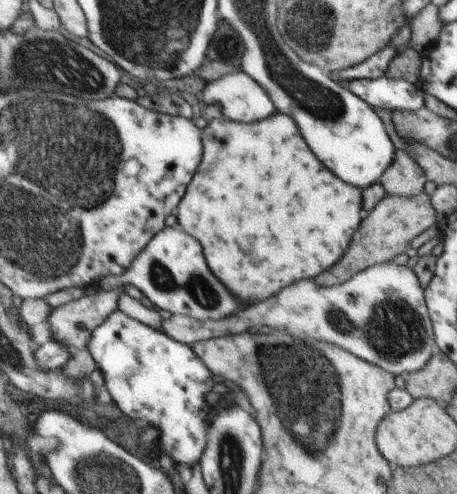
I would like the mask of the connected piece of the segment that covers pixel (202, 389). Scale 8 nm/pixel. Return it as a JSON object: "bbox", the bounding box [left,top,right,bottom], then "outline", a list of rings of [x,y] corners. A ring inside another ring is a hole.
{"bbox":[87,309,214,466],"outline":[[[118,309],[112,312],[104,322],[100,322],[92,334],[88,336],[87,350],[104,378],[105,394],[108,401],[120,406],[120,410],[130,416],[132,420],[144,420],[148,426],[160,432],[158,436],[158,450],[168,454],[174,464],[180,466],[194,466],[206,444],[208,444],[208,430],[210,430],[210,404],[206,402],[206,394],[212,392],[214,380],[207,365],[196,356],[190,345],[173,340],[166,334],[156,332],[136,320],[132,320]]]}

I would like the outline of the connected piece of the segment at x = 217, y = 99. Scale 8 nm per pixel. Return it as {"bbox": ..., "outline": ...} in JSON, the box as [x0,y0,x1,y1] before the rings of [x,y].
{"bbox":[201,70,274,122],"outline":[[[242,70],[206,82],[201,88],[204,103],[220,107],[230,120],[254,122],[274,112],[274,104],[263,87]]]}

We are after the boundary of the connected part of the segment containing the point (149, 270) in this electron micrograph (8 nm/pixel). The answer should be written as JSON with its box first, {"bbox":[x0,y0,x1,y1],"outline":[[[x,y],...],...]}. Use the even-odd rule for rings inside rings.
{"bbox":[118,228,236,322],"outline":[[[164,228],[144,252],[136,256],[129,271],[118,277],[119,285],[131,284],[138,288],[154,306],[172,315],[183,315],[200,322],[218,322],[236,316],[236,298],[210,272],[202,246],[179,228]]]}

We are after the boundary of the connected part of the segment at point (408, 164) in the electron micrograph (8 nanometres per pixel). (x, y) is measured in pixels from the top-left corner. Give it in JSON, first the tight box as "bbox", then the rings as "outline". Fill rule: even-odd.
{"bbox":[380,150,427,195],"outline":[[[395,150],[393,161],[381,175],[380,184],[389,194],[416,195],[427,183],[422,168],[406,150]]]}

